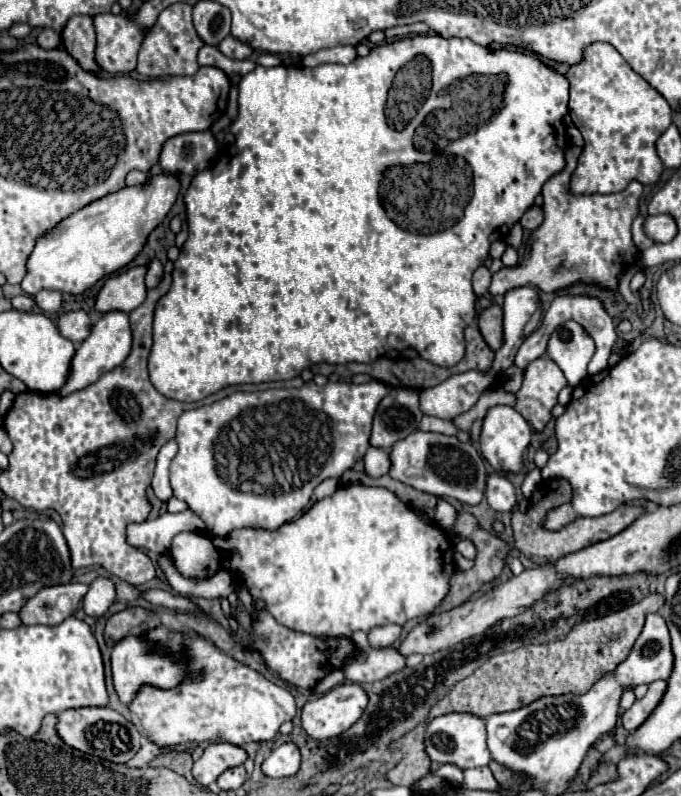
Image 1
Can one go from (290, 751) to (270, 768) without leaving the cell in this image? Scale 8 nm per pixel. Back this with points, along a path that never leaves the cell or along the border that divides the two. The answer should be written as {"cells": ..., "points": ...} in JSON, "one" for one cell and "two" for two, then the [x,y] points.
{"cells":"one","points":[[274,758]]}

